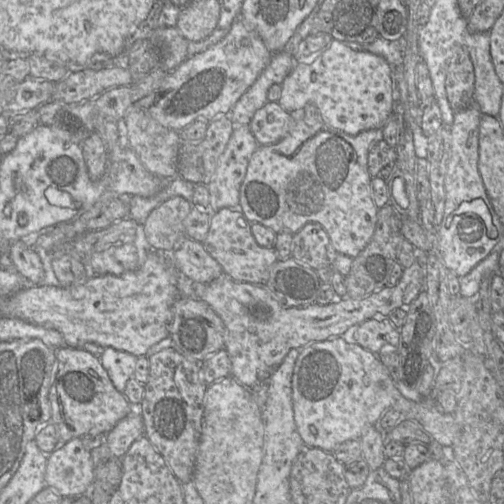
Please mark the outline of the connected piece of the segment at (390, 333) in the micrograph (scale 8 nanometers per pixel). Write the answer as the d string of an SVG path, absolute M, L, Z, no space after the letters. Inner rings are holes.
M387 317L368 319L355 327L353 337L355 343L363 348L379 353L385 345L398 347L400 330Z

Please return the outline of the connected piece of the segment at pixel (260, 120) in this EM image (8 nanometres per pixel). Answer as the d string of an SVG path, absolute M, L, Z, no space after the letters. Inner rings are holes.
M267 102L258 109L248 124L260 145L274 144L292 130L295 117L279 102Z

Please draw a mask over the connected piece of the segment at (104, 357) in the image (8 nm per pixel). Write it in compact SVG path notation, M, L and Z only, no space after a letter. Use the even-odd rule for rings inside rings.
M85 343L82 349L100 359L109 379L120 393L124 392L126 383L133 377L138 357L111 347L103 348L94 343Z

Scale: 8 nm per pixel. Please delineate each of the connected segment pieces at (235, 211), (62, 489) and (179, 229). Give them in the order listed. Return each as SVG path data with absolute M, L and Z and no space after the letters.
M241 207L222 208L212 212L210 228L202 242L206 251L221 265L224 273L238 282L265 285L271 268L279 260L274 247L260 246L252 234L252 223Z
M74 438L65 444L59 444L47 457L45 480L62 497L83 494L94 480L94 462L92 454L85 449L81 438Z
M174 196L158 207L144 223L146 238L155 251L172 252L186 236L185 220L193 205L182 196Z

